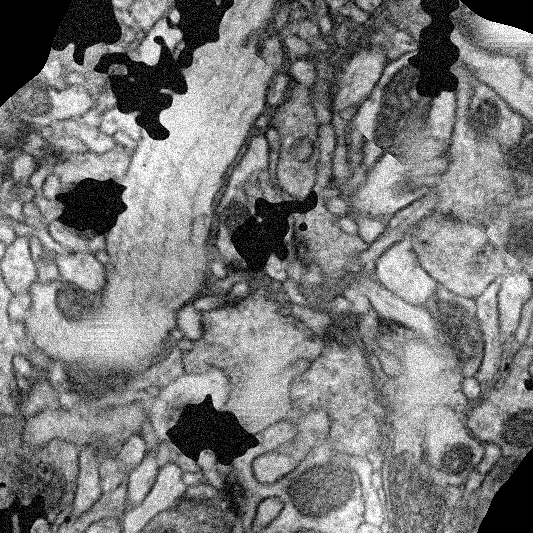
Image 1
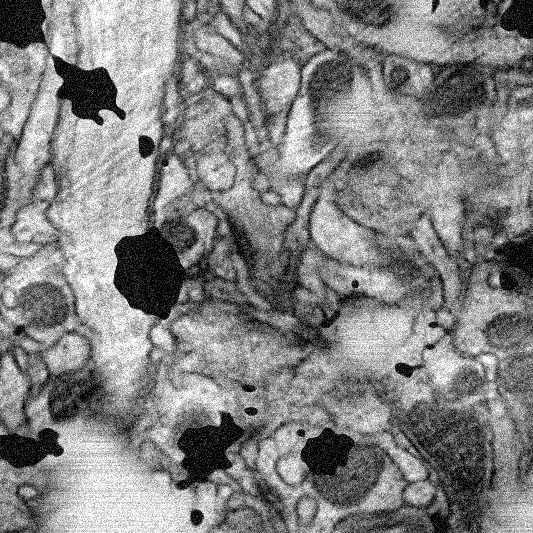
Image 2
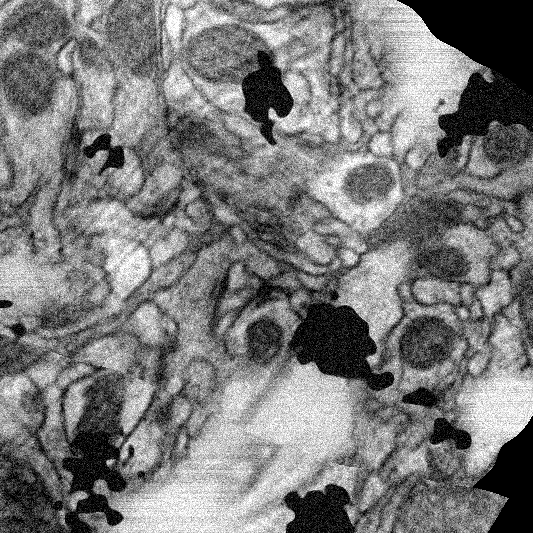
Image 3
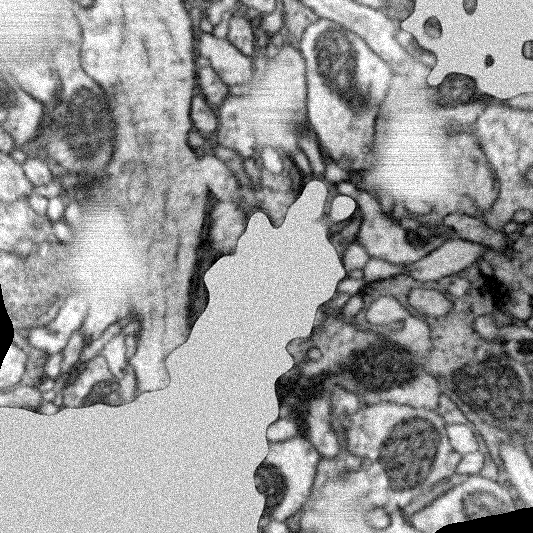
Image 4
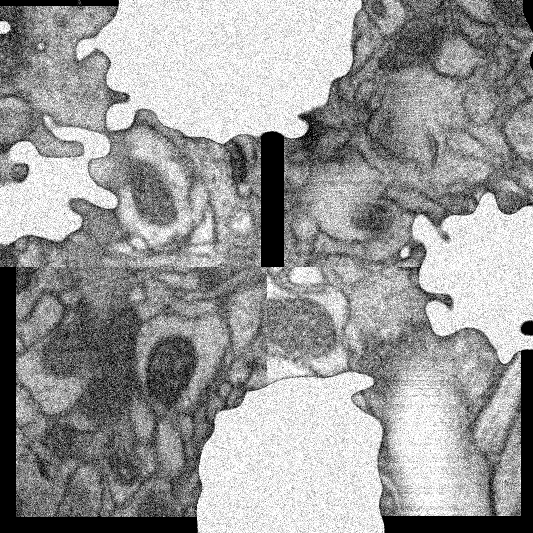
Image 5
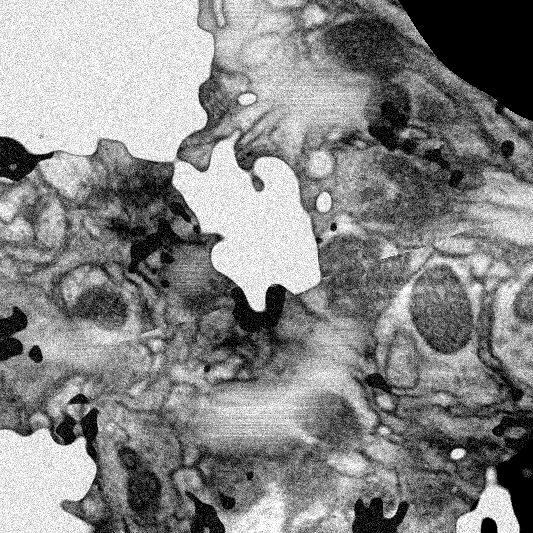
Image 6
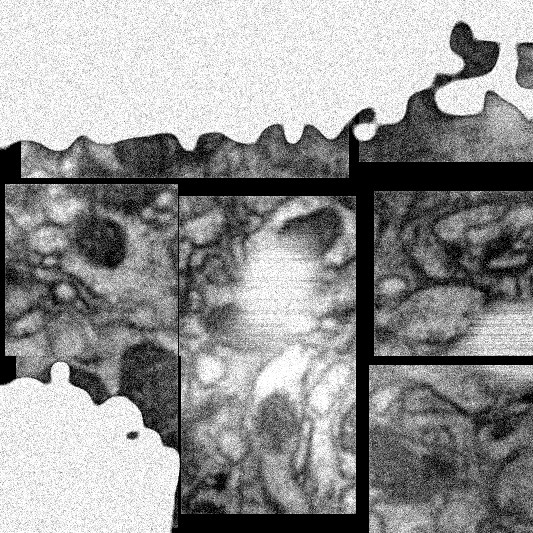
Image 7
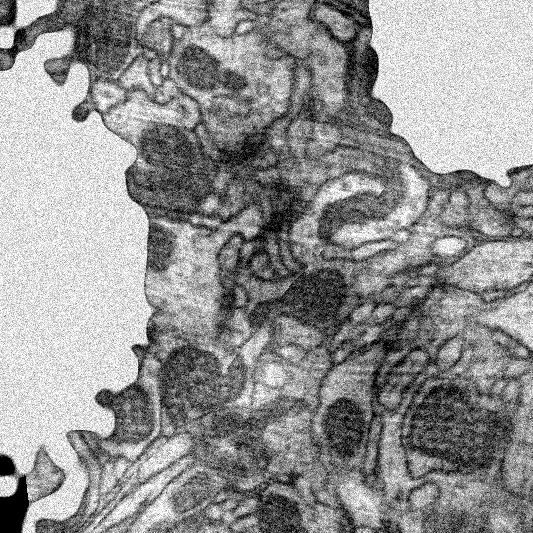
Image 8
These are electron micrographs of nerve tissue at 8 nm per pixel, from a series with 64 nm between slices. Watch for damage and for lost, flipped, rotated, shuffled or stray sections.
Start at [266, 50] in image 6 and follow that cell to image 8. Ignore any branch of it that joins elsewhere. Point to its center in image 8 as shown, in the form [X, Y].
[420, 499]

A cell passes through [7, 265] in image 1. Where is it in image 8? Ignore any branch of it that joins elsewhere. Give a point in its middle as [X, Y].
[137, 76]

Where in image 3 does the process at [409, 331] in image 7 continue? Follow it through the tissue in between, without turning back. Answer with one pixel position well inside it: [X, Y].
[142, 450]

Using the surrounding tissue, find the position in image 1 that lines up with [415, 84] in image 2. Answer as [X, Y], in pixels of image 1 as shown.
[501, 129]

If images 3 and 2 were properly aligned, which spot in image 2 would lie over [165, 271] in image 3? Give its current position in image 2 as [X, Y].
[299, 239]

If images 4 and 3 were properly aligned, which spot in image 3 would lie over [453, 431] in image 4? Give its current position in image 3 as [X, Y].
[176, 33]

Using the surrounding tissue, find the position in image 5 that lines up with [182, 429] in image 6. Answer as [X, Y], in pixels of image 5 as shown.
[93, 276]

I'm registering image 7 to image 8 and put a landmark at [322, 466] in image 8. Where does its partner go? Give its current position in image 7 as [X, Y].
[251, 464]

